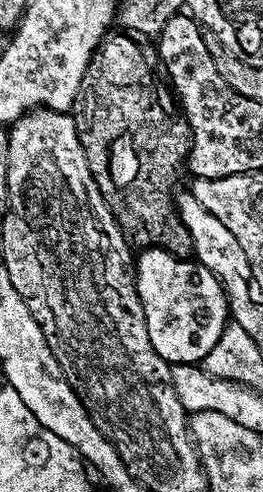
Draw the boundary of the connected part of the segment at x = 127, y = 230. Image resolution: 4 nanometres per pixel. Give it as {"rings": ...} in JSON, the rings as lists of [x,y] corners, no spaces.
{"rings":[[[109,35],[101,43],[82,78],[74,105],[78,138],[82,142],[94,182],[104,195],[108,209],[129,245],[136,250],[161,248],[175,256],[188,258],[193,255],[192,239],[190,230],[186,230],[176,212],[174,189],[177,187],[176,171],[183,169],[188,159],[192,132],[171,87],[165,83],[159,71],[156,73],[152,69],[147,54],[135,44],[137,41],[131,35],[120,35],[124,36]]]}

